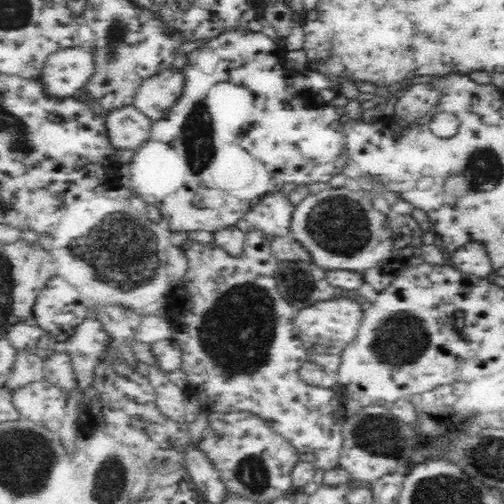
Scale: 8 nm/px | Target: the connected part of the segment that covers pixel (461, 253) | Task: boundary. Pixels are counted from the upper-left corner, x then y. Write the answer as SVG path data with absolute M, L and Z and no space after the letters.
M471 241L448 252L448 264L455 269L474 275L481 279L494 278L494 268L488 257L487 244Z

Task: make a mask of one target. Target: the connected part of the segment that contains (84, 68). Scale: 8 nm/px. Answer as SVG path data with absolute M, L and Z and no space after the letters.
M80 45L76 47L65 48L51 54L47 63L44 65L40 79L52 92L52 96L82 96L87 82L95 74L95 56L92 53L90 45Z

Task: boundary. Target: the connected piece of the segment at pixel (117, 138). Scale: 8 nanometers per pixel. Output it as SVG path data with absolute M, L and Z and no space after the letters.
M132 104L110 113L103 113L107 137L113 148L127 155L139 148L148 138L152 120L137 111Z

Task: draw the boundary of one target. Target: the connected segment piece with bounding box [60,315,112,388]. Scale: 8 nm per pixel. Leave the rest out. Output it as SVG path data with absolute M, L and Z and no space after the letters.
M88 315L76 326L74 334L60 345L60 348L71 358L78 388L88 386L93 365L112 345L111 335L108 336L110 344L106 344L108 340L104 340L106 332L99 315Z

